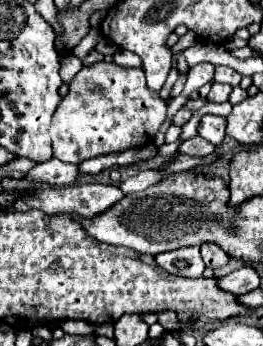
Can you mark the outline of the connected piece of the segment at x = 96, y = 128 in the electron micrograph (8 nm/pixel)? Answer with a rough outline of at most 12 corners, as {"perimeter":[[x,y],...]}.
{"perimeter":[[97,62],[53,114],[53,156],[141,148],[167,102],[141,68]]}

